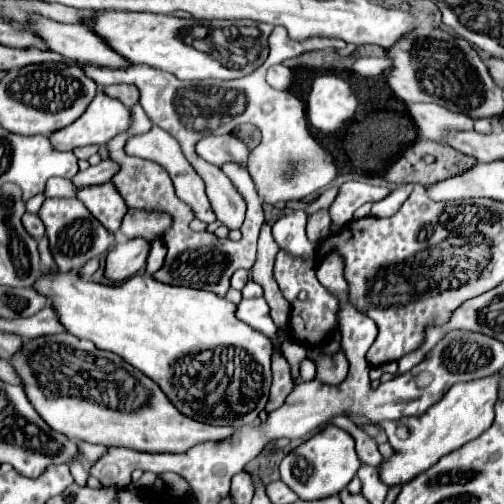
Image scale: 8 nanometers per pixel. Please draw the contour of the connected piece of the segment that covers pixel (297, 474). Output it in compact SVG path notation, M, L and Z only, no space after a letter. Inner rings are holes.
M327 425L309 441L295 447L289 455L283 457L279 465L281 481L287 483L305 501L337 495L341 489L349 485L349 481L355 477L359 467L361 467L361 461L355 451L353 437L335 425Z

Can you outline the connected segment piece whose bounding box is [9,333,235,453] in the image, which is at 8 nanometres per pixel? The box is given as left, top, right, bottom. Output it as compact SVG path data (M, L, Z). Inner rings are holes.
M69 333L29 339L9 359L9 363L15 367L15 371L19 371L25 395L27 399L31 399L31 405L35 407L35 411L39 411L41 419L51 429L75 441L101 443L105 447L129 447L135 451L151 451L151 453L183 453L189 447L203 441L227 439L235 431L233 427L213 427L185 417L173 407L167 395L159 391L159 385L151 381L147 375L125 363L119 355L101 351L91 341L73 337Z

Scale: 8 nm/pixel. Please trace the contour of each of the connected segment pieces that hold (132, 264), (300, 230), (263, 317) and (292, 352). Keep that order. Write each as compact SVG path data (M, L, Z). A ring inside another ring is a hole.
M127 239L123 243L117 243L107 253L105 277L111 279L113 283L121 283L133 277L139 269L145 267L149 249L151 249L151 241L147 239Z
M291 209L273 225L273 237L281 249L287 249L291 255L309 259L313 257L317 247L307 239L305 223L307 223L305 209Z
M255 297L255 299L243 299L239 305L237 305L237 311L235 315L251 325L253 329L257 331L263 331L271 341L273 341L273 347L277 351L281 351L281 345L277 343L277 327L273 323L273 319L269 317L269 305L265 303L263 297Z
M289 337L283 341L283 355L291 365L291 377L297 379L295 383L299 383L299 365L303 359L307 359L307 349L303 349L301 343L291 341Z

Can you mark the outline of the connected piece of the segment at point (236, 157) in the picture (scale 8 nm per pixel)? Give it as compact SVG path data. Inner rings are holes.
M227 133L227 135L207 135L197 143L197 153L213 163L213 165L223 165L225 161L247 161L249 149L245 147L245 143L241 139L237 139L235 135Z

